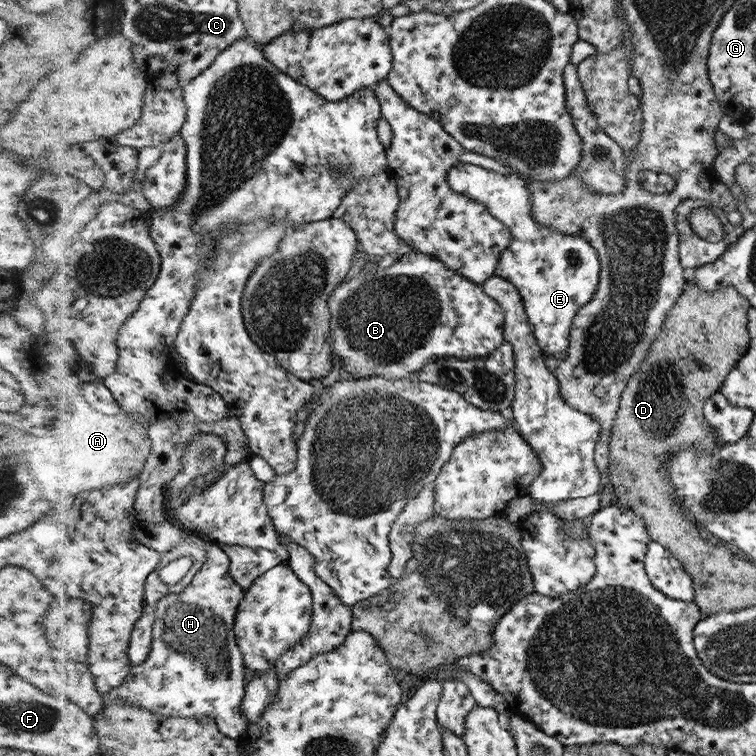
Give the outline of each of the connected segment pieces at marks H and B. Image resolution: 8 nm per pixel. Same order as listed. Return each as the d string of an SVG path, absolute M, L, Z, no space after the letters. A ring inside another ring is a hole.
M221 544L208 546L208 560L184 592L165 596L157 608L154 646L150 658L135 666L111 701L130 701L166 717L212 716L221 731L241 740L250 728L244 713L248 672L237 639L237 614L247 591L231 572L231 556Z
M409 252L403 254L388 268L374 269L372 266L364 266L353 278L345 278L333 290L330 300L328 300L330 310L333 312L331 319L331 328L333 330L333 346L334 356L340 360L342 368L352 377L384 377L388 381L398 381L410 379L414 373L422 371L427 364L433 363L436 359L443 357L456 357L457 359L480 359L490 354L492 351L497 351L505 342L505 318L504 310L498 301L490 297L478 283L471 281L467 277L463 277L459 271L449 269L443 262L440 262L436 257L424 253Z

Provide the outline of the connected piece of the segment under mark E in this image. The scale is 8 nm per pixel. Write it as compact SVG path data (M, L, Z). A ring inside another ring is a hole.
M458 162L448 170L447 179L454 192L485 204L509 227L512 239L509 247L502 251L496 274L512 281L519 289L534 326L534 337L538 338L542 350L565 359L574 319L581 308L594 300L600 284L601 261L597 249L585 237L566 235L540 224L533 216L533 193L528 179L516 172L504 176L479 165Z

